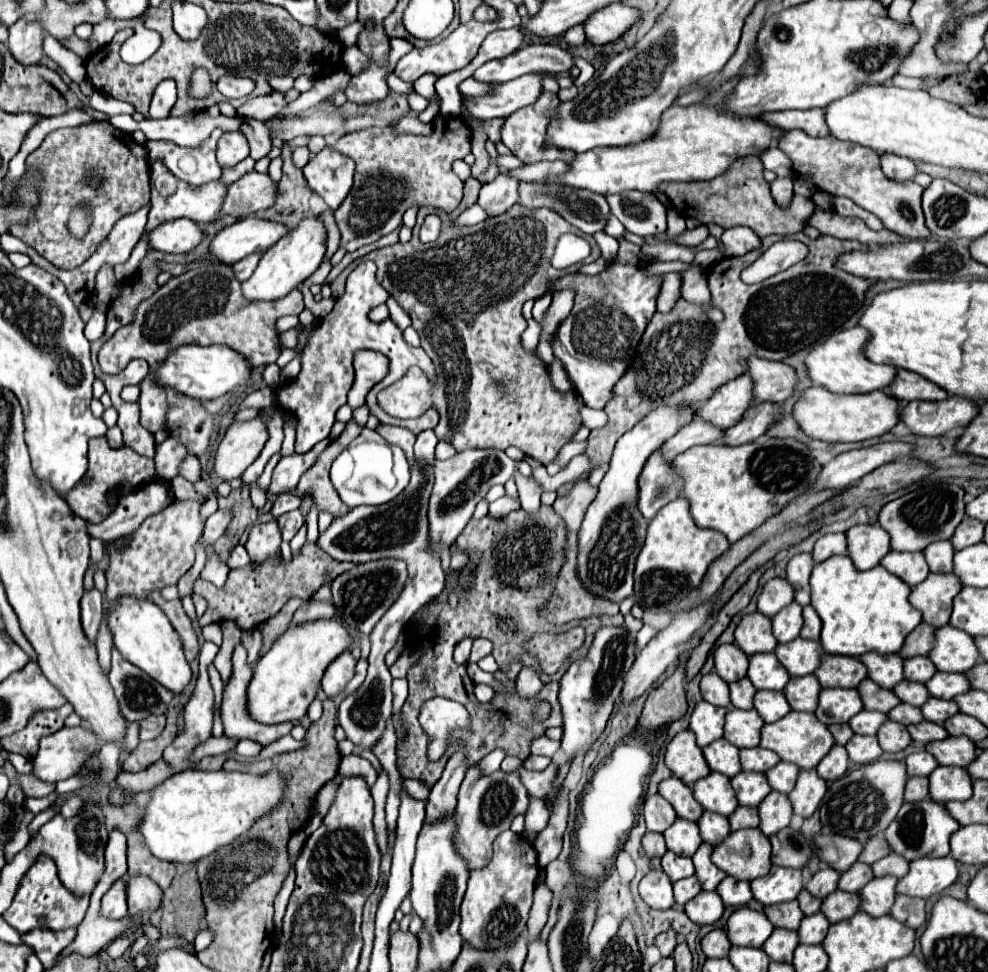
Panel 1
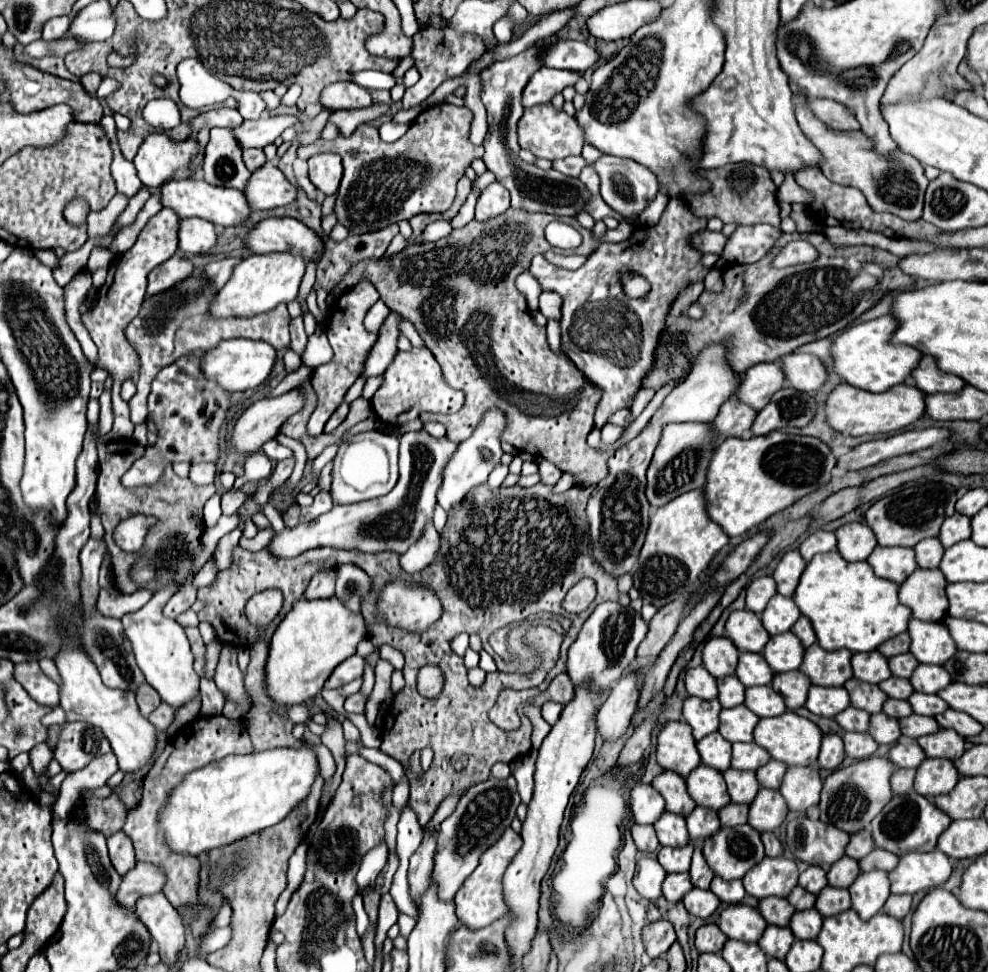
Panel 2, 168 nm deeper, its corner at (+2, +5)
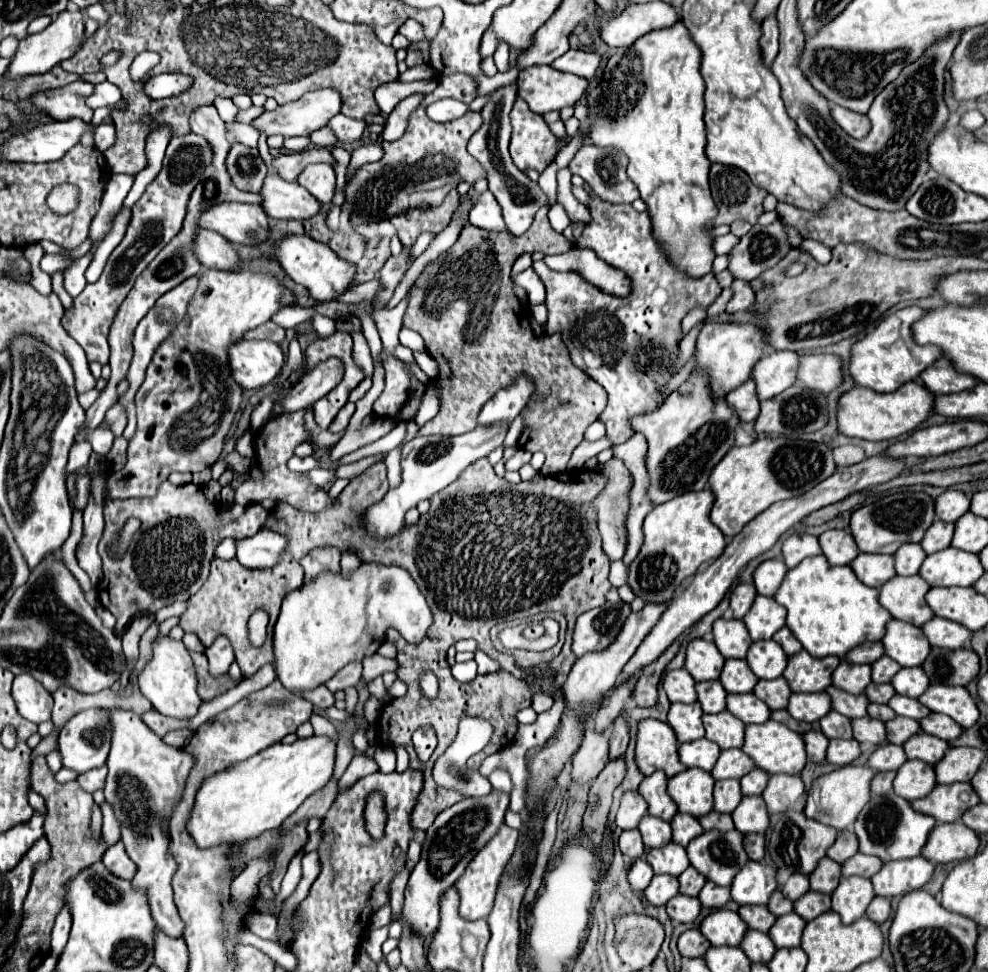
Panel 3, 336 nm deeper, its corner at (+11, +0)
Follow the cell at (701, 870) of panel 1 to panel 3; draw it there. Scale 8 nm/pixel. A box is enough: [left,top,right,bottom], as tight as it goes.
[678,866,706,896]

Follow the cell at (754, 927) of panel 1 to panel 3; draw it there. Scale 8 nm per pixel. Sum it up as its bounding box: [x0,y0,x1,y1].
[700,908,748,946]

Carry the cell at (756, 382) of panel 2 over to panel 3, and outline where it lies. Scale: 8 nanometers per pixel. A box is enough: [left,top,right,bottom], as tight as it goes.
[752,350,800,400]

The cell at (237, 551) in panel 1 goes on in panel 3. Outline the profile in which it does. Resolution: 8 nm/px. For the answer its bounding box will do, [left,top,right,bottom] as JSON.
[98,480,268,630]

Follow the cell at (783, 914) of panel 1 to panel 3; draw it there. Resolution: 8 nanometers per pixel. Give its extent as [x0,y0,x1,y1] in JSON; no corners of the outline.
[738,906,776,932]

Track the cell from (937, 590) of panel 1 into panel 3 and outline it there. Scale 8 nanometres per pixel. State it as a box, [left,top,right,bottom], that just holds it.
[878,574,934,626]

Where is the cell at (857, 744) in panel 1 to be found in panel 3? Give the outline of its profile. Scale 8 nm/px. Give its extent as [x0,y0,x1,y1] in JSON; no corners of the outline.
[826,740,860,766]

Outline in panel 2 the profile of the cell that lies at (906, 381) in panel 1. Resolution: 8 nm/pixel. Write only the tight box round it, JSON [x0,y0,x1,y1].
[911,357,965,395]

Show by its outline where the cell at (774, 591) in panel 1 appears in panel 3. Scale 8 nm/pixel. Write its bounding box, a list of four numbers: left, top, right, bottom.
[730,584,756,620]

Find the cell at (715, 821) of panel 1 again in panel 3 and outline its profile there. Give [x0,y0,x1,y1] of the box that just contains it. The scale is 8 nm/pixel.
[670,814,704,846]

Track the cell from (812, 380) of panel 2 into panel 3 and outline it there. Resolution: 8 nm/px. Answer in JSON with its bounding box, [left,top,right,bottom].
[798,354,844,392]

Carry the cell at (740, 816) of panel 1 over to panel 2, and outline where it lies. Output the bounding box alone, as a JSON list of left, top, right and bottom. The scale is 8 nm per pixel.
[719,803,749,827]

